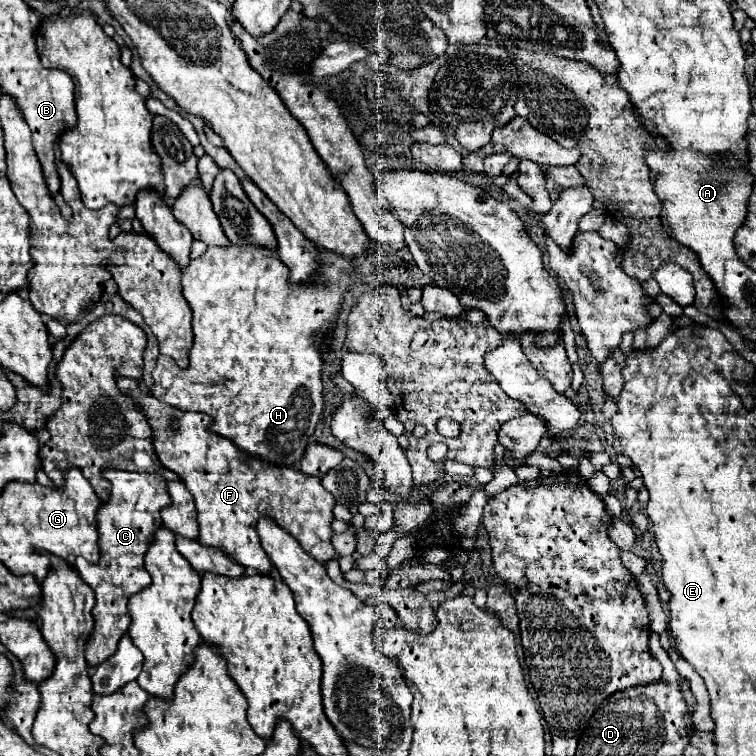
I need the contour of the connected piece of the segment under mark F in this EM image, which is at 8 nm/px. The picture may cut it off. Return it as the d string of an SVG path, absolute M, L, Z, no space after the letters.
M116 376L116 380L120 392L132 398L134 406L150 424L156 456L162 466L176 472L194 496L202 546L220 548L230 560L258 574L272 574L273 564L260 548L256 534L258 520L268 516L282 530L292 534L314 560L326 564L340 556L332 546L334 500L324 492L320 480L300 474L298 468L276 468L256 458L248 460L228 438L208 432L212 420L206 414L180 412L154 400L142 384L124 376Z

